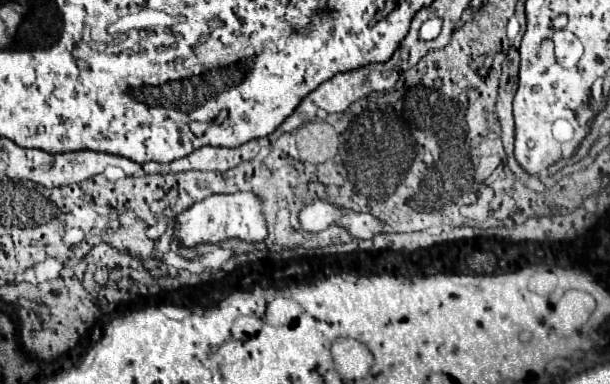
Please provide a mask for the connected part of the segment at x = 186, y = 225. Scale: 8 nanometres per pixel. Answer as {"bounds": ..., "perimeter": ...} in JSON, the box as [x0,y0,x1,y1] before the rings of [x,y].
{"bounds":[175,192,267,246],"perimeter":[[[235,192],[235,194],[213,194],[183,214],[177,216],[175,238],[185,246],[195,246],[201,242],[221,242],[227,238],[239,238],[247,242],[261,242],[267,236],[267,226],[263,224],[261,198],[253,192]]]}

